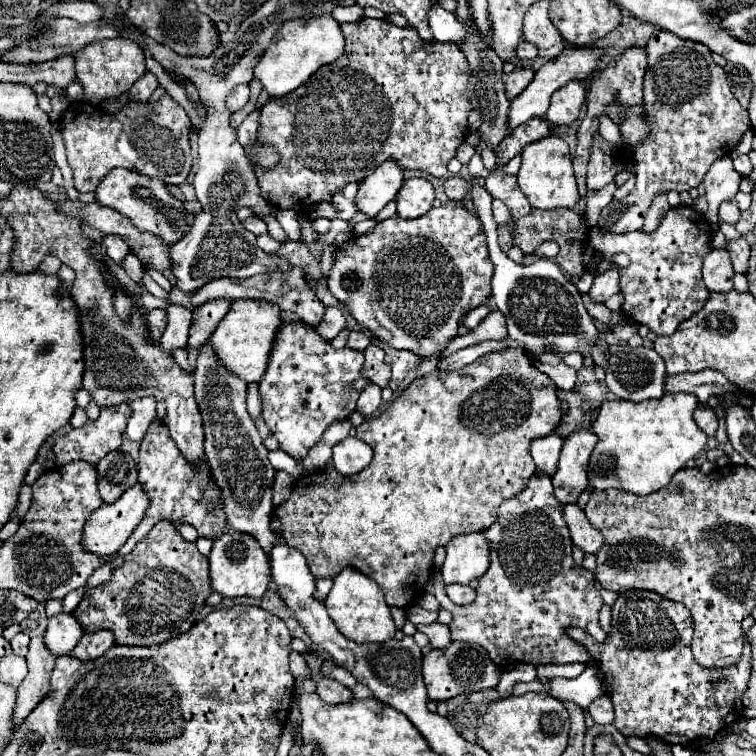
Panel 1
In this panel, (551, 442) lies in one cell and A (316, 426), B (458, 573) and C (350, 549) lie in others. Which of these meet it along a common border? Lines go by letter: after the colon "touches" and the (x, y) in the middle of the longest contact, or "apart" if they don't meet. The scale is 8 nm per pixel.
A: apart
B: apart
C: touches (529, 447)

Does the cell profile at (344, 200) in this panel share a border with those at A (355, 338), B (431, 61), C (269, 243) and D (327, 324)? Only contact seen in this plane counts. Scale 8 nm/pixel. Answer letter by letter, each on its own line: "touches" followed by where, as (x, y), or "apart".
A: apart
B: touches (343, 188)
C: apart
D: apart

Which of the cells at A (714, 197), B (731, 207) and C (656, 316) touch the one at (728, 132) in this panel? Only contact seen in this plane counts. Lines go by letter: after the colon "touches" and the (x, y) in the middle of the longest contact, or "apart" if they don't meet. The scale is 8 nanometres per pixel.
A: touches (712, 163)
B: apart
C: touches (616, 233)

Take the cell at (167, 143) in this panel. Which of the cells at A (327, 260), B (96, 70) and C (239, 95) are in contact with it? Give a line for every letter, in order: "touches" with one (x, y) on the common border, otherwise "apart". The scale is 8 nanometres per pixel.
A: apart
B: touches (91, 103)
C: apart

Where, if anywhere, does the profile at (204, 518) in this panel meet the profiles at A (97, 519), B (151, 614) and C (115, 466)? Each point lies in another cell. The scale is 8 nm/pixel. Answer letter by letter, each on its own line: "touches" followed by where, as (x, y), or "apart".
A: touches (138, 523)
B: touches (147, 533)
C: touches (137, 471)

